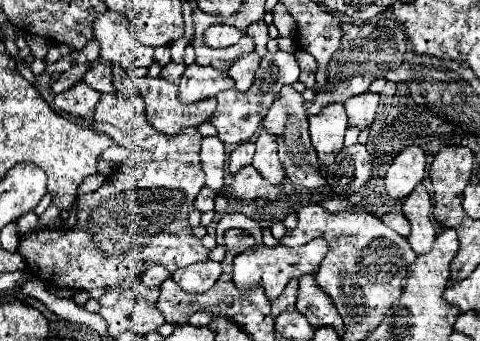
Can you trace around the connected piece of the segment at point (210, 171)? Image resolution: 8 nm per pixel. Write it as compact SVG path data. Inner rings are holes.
M205 136L201 140L201 168L205 172L205 184L220 192L225 186L223 174L225 174L225 144L217 136Z

